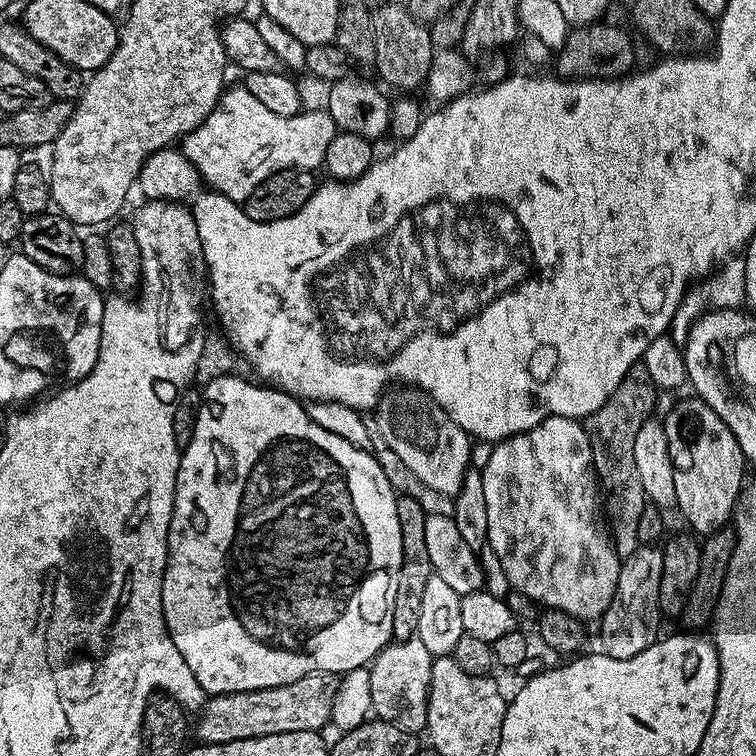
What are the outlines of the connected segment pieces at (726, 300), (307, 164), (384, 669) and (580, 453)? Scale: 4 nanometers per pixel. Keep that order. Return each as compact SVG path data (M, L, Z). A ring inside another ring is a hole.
M740 256L729 257L714 273L685 289L683 300L679 304L678 310L675 311L668 335L665 334L656 338L644 352L642 366L650 374L657 389L672 390L687 383L685 362L679 346L682 346L688 340L694 322L707 312L718 309L741 309L745 305L745 292L745 262L743 257ZM670 337L676 345L669 339Z
M242 86L231 88L220 93L214 110L182 140L182 154L196 167L197 177L202 178L203 183L205 180L211 191L243 202L254 194L269 172L287 168L316 170L323 165L327 147L338 133L334 118L330 118L327 110L301 110L296 116L282 118L266 110L250 90Z
M415 635L408 640L389 643L368 668L372 712L407 732L419 733L428 723L428 691L433 656Z
M548 416L538 426L534 426L525 432L519 432L516 436L499 441L496 448L488 456L488 461L482 467L483 482L485 490L487 517L489 519L488 545L490 552L496 555L504 576L509 580L511 587L522 594L528 595L532 600L544 608L557 608L560 612L574 615L583 622L596 622L603 616L604 611L610 606L614 598L614 590L618 586L618 574L622 557L616 552L612 544L612 537L602 519L602 500L598 495L598 477L592 466L592 451L588 436L584 433L584 425L579 419L571 416Z

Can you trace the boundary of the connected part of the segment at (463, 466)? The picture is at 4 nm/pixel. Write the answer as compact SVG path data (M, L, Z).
M396 386L381 395L374 409L374 419L386 446L394 450L426 486L450 497L457 496L464 476L470 471L468 459L472 456L473 441L450 418L450 414L438 406L438 402L431 400L428 393L418 387Z

